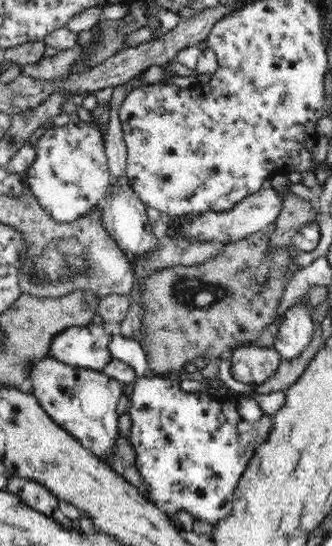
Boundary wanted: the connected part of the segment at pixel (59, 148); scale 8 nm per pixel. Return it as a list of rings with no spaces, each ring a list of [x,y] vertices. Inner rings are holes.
[[[80,120],[77,123],[52,127],[42,135],[36,146],[33,166],[23,175],[38,204],[54,221],[76,221],[82,213],[99,204],[112,184],[107,165],[105,142],[98,127]]]

